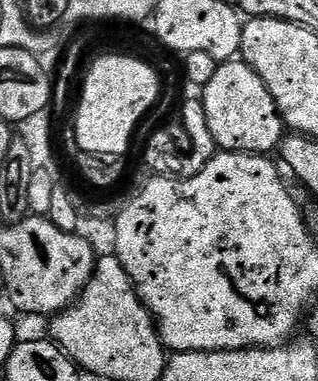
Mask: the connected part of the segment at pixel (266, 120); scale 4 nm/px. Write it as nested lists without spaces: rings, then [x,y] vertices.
[[[231,60],[219,65],[216,76],[208,80],[206,86],[201,87],[200,100],[204,104],[204,116],[208,116],[208,128],[214,137],[214,145],[219,151],[235,154],[269,155],[269,150],[277,151],[284,137],[284,123],[278,115],[276,104],[260,76],[241,60]]]

